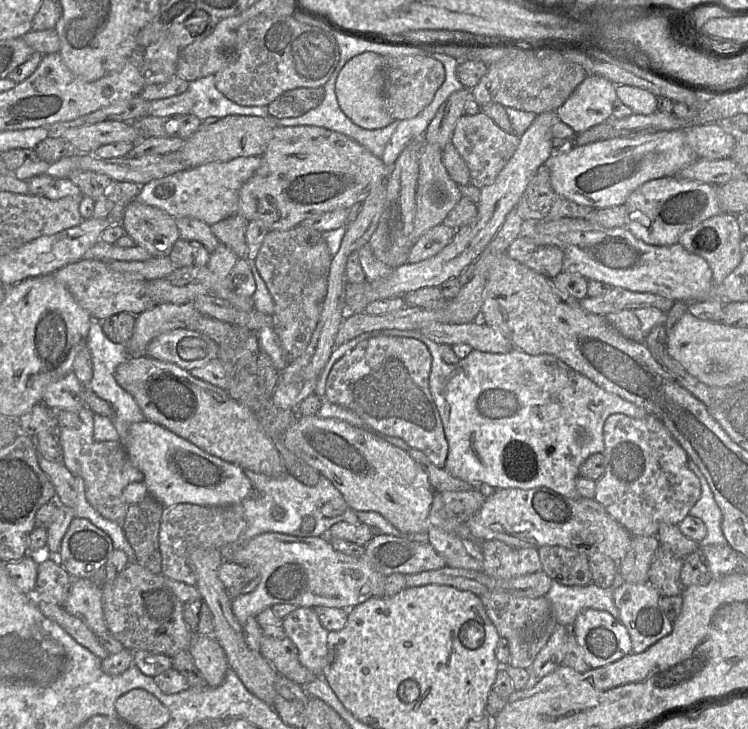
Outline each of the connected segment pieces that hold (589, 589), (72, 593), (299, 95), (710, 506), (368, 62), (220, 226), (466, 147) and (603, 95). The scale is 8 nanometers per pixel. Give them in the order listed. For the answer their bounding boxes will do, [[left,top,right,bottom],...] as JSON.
[[545,566,622,627],[62,578,109,635],[267,88,324,119],[688,460,727,546],[335,51,392,129],[210,213,248,259],[451,112,520,189],[555,74,617,133]]

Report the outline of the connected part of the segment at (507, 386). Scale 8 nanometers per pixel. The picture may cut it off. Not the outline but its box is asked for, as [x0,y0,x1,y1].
[314,329,647,499]

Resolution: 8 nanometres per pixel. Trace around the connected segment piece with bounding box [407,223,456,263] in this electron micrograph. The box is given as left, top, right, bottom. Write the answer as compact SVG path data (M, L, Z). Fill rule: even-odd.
M441 223L426 231L413 244L407 263L417 263L430 258L446 247L456 234L456 229Z

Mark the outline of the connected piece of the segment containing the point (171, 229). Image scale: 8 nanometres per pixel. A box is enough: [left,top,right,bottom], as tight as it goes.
[120,200,180,258]

